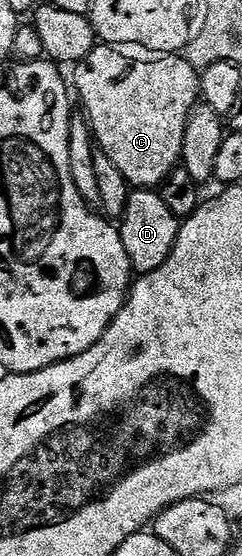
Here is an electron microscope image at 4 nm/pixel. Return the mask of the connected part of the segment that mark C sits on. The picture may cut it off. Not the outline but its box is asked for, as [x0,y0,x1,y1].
[72,44,201,188]

